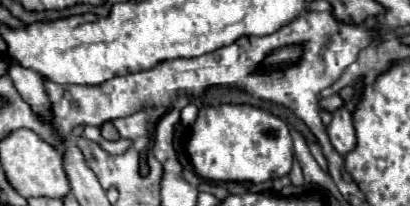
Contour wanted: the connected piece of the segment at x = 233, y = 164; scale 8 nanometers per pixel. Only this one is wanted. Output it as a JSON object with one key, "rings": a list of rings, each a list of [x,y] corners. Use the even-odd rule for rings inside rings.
{"rings":[[[221,104],[217,108],[201,108],[197,122],[191,128],[191,138],[187,142],[187,150],[197,174],[205,180],[215,182],[253,182],[261,184],[267,180],[283,178],[291,172],[293,164],[293,140],[285,122],[261,108],[249,104]]]}

